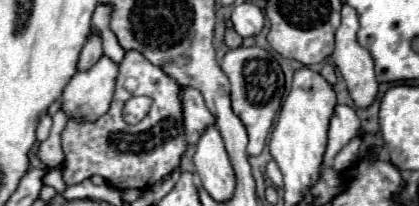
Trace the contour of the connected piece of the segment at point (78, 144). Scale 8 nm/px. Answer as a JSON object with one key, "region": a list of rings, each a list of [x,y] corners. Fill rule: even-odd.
{"region":[[[126,52],[124,60],[120,62],[120,74],[116,78],[116,90],[114,90],[114,100],[110,104],[110,110],[102,114],[98,120],[68,120],[68,124],[62,130],[62,150],[64,150],[64,168],[62,176],[68,186],[80,184],[82,180],[90,178],[92,174],[100,174],[108,184],[112,184],[118,190],[126,188],[150,188],[156,182],[160,182],[164,176],[174,172],[180,166],[180,158],[186,152],[186,136],[184,136],[184,108],[182,108],[182,86],[166,76],[162,68],[154,68],[140,52]],[[132,96],[148,96],[152,98],[152,108],[148,116],[138,122],[136,126],[130,126],[122,118],[122,108],[128,98]]]}

